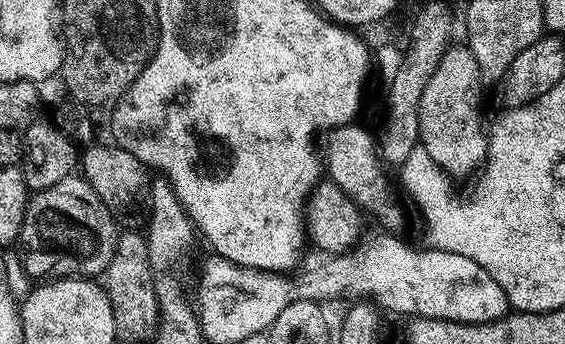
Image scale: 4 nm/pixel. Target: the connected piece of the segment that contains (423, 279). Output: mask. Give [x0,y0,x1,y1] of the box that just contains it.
[288,234,510,325]

